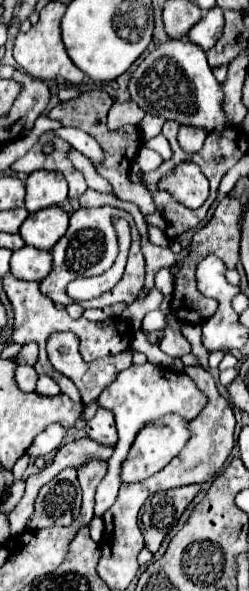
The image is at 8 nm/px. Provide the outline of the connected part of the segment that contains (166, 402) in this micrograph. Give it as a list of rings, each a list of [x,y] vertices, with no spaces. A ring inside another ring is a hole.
[[[150,362],[143,365],[131,365],[129,369],[123,369],[117,379],[99,395],[99,405],[105,409],[111,409],[115,413],[115,425],[119,433],[119,441],[115,445],[115,451],[111,455],[109,473],[103,477],[103,481],[97,487],[95,493],[95,515],[103,517],[103,513],[113,505],[117,491],[121,487],[117,469],[121,467],[121,461],[125,461],[129,445],[133,443],[133,437],[137,435],[137,429],[147,423],[155,423],[165,413],[179,413],[185,419],[197,417],[197,413],[205,407],[205,395],[197,389],[197,385],[191,381],[187,373],[179,373],[165,367],[155,367]]]

